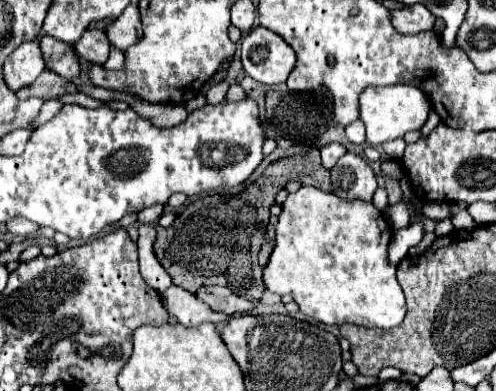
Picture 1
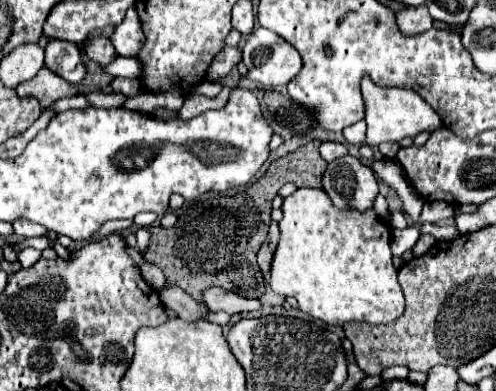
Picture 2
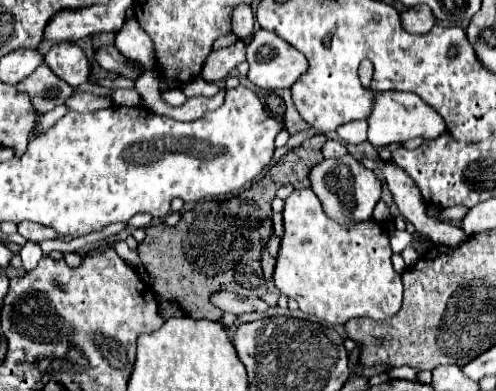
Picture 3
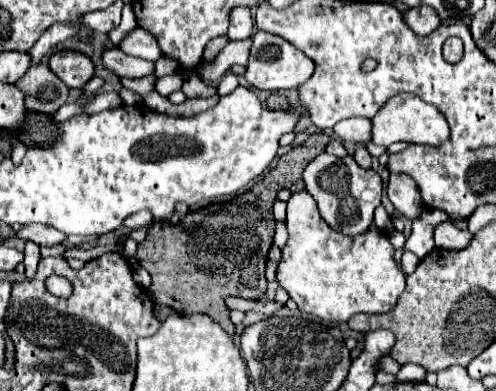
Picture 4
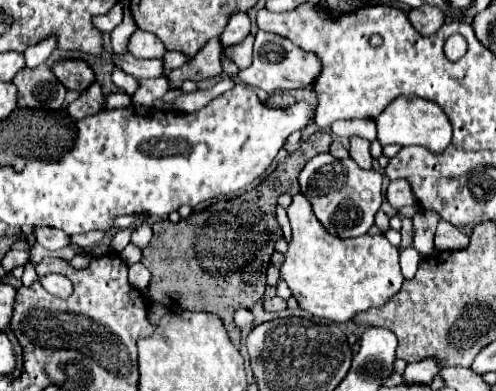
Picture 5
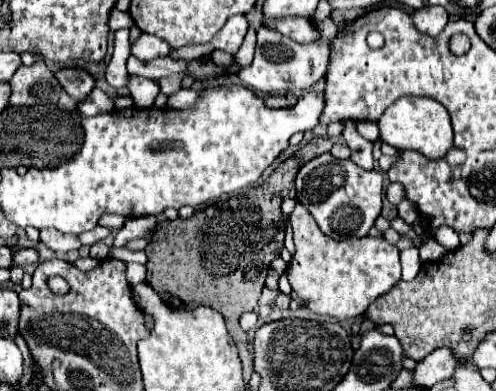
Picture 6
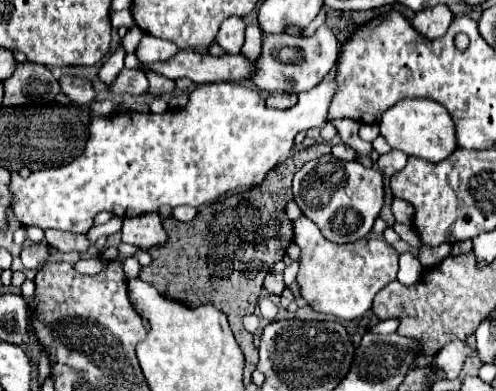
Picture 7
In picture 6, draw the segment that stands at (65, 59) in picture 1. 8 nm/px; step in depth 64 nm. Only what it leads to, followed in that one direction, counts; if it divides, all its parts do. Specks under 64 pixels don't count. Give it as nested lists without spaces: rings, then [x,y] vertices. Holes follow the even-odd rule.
[[[64,68],[56,72],[56,78],[66,94],[70,94],[74,100],[82,102],[88,98],[88,94],[94,90],[94,78],[86,70],[78,68]]]

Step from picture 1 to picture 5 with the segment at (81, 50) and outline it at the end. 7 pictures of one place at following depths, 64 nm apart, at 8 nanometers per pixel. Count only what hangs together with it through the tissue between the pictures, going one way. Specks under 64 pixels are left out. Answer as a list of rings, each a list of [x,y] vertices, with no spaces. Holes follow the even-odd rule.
[[[132,54],[114,56],[114,64],[120,66],[126,74],[140,78],[158,78],[164,76],[164,62],[162,60],[138,60]]]

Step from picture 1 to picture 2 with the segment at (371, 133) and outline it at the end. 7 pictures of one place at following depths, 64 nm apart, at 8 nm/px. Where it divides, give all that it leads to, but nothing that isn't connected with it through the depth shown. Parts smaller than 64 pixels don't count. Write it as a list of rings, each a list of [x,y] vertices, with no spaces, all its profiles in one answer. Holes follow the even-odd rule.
[[[370,76],[362,78],[362,96],[366,104],[366,144],[378,146],[382,142],[400,142],[402,138],[414,138],[420,132],[434,132],[442,126],[440,116],[434,112],[434,108],[422,100],[420,94],[406,88],[380,88],[376,86]]]

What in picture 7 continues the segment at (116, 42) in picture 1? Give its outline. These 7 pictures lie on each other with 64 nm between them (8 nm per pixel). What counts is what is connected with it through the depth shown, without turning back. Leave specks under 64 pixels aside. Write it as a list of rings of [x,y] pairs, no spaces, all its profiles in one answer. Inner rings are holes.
[[[148,34],[142,36],[138,48],[136,48],[136,56],[142,64],[154,64],[155,62],[166,62],[178,52],[178,46],[174,42],[166,42],[160,38],[152,38]]]

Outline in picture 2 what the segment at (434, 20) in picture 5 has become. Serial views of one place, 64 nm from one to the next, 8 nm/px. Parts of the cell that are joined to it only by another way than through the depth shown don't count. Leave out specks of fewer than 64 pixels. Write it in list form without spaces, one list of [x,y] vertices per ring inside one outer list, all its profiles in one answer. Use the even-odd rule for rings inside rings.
[[[416,6],[416,8],[404,8],[402,12],[396,14],[398,18],[398,26],[402,30],[402,34],[422,34],[426,30],[432,28],[432,16],[428,14],[428,8],[424,6]]]

